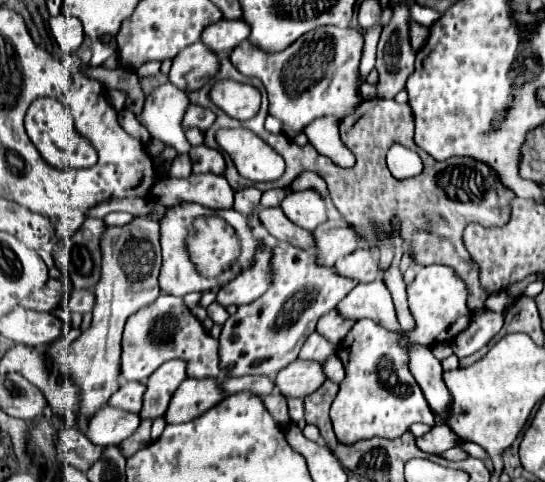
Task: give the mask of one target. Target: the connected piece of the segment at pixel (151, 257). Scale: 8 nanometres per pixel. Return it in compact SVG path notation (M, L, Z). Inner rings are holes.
M133 218L125 226L105 226L101 236L101 278L95 284L95 308L91 326L81 336L66 344L63 337L47 346L47 362L55 376L63 376L75 382L79 388L79 418L91 418L101 406L105 406L119 390L121 376L121 332L127 318L141 308L153 304L159 296L159 224L151 218Z

